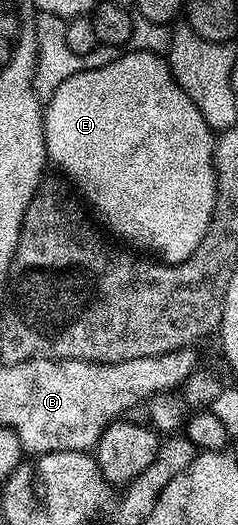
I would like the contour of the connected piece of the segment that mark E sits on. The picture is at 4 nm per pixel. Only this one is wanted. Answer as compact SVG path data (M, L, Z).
M130 48L119 53L112 63L105 64L102 68L76 72L74 76L64 80L60 84L60 88L56 88L52 100L45 103L44 121L46 124L47 159L53 165L55 162L67 174L65 177L72 183L73 189L81 195L85 205L91 211L94 209L98 213L99 219L97 218L97 221L99 223L106 222L107 228L111 230L109 233L115 239L123 238L124 241L131 242L131 244L126 243L131 247L139 246L139 248L134 248L145 252L147 255L157 256L167 264L188 260L188 256L192 256L192 252L196 252L196 248L200 248L200 240L204 240L204 232L208 232L210 227L214 201L218 195L218 181L214 171L215 135L212 133L210 125L204 120L204 116L200 116L200 108L196 108L196 104L192 104L192 100L188 100L184 88L180 88L180 84L176 84L176 80L170 71L169 61L161 53Z

